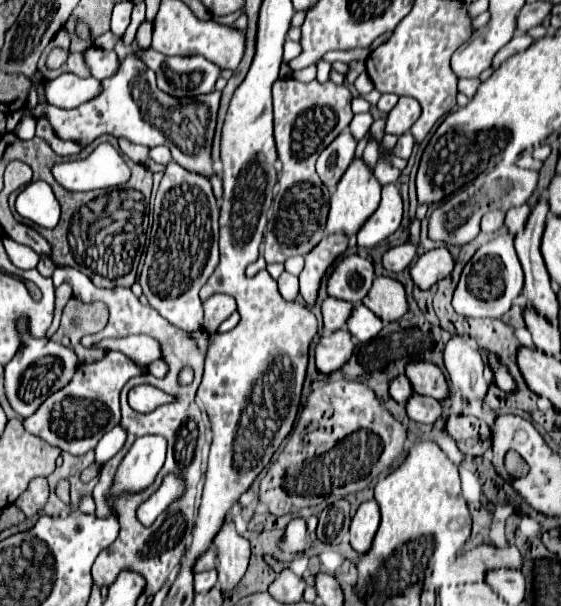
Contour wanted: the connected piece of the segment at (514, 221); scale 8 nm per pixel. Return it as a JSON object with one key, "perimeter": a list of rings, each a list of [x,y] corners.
{"perimeter":[[[528,204],[510,208],[510,210],[506,212],[506,228],[508,228],[512,234],[518,234],[518,232],[524,228],[524,224],[526,224],[528,214],[530,214]]]}

